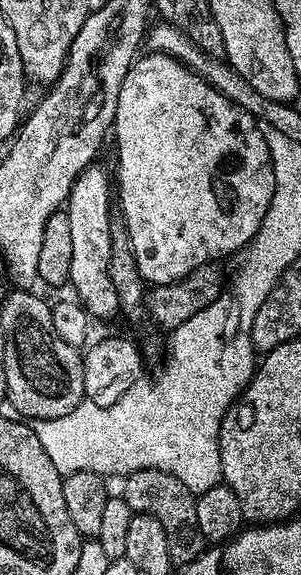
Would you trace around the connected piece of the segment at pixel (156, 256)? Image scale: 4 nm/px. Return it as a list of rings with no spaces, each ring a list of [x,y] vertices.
[[[148,52],[145,55],[145,58],[140,56],[135,59],[129,71],[126,72],[125,79],[122,80],[121,91],[118,94],[114,123],[117,158],[114,182],[118,187],[118,210],[120,202],[120,210],[124,213],[122,221],[132,241],[132,251],[134,260],[138,264],[138,272],[144,278],[145,283],[155,287],[180,281],[187,274],[194,273],[200,265],[206,265],[209,262],[219,263],[227,254],[234,253],[235,255],[243,251],[254,235],[260,231],[262,220],[270,208],[270,200],[274,196],[274,168],[270,160],[270,148],[266,148],[266,140],[262,136],[257,119],[226,96],[222,96],[222,92],[214,89],[208,81],[194,73],[183,62],[171,58],[168,54]]]

